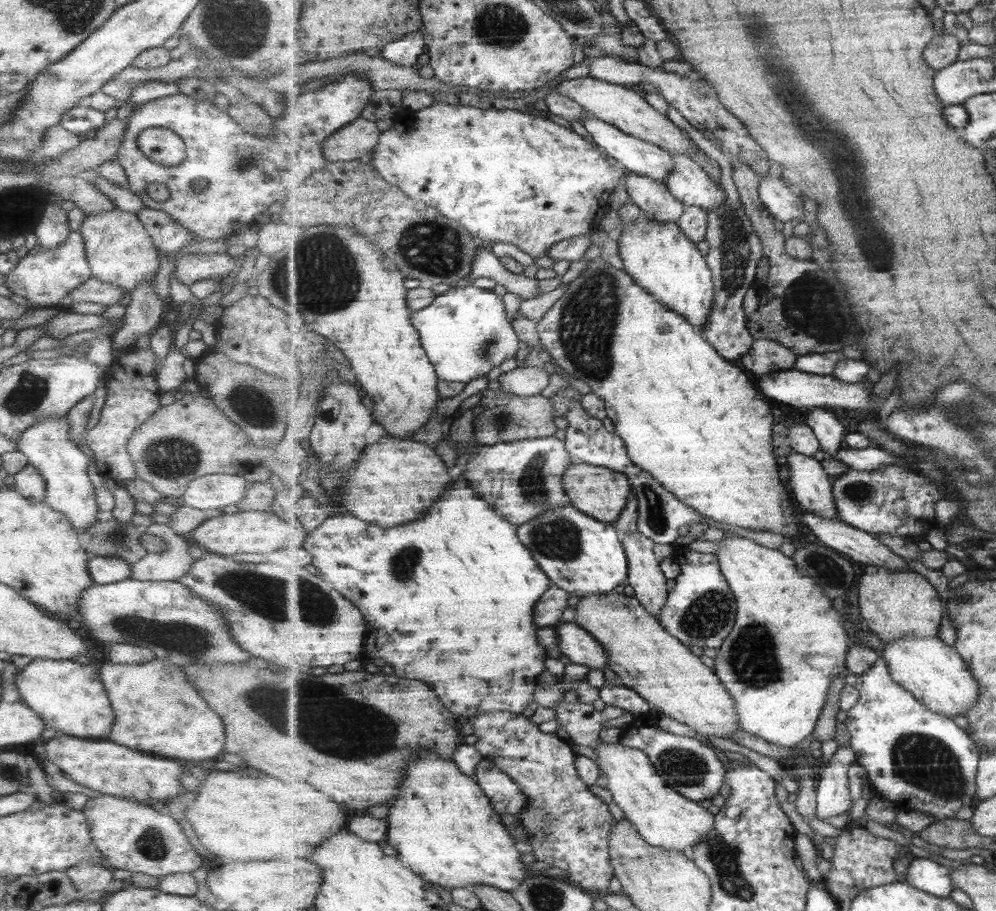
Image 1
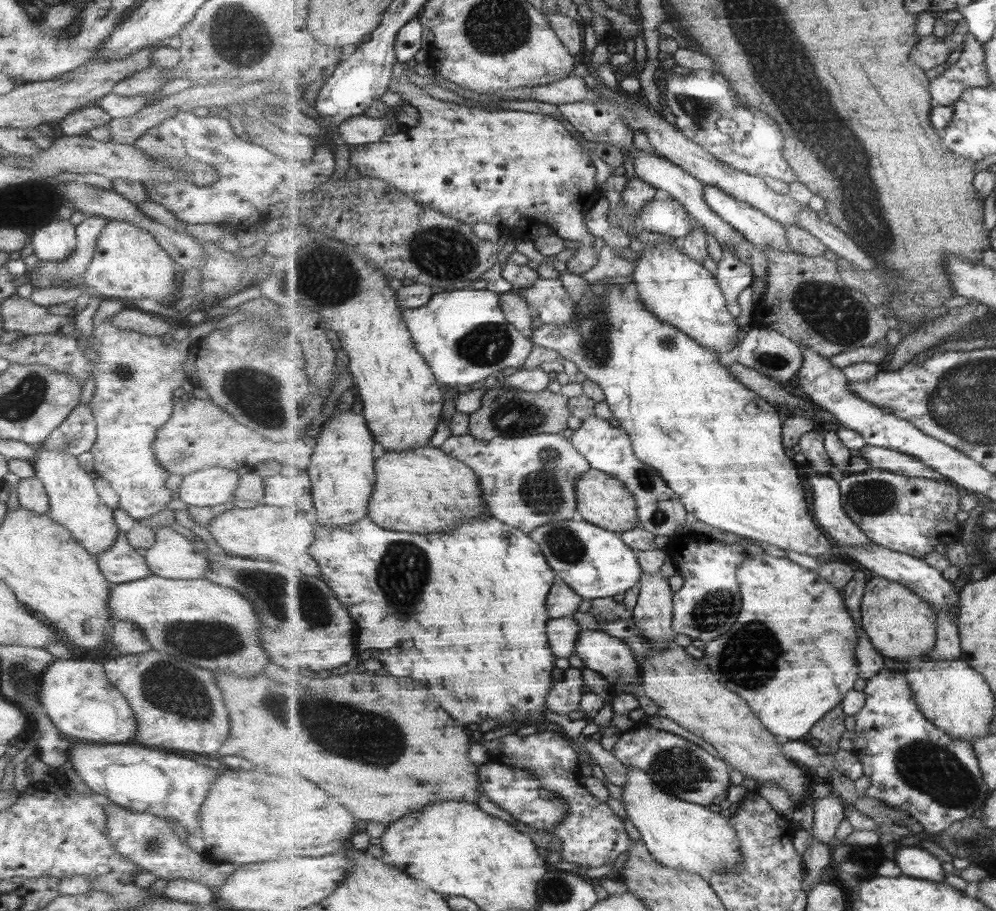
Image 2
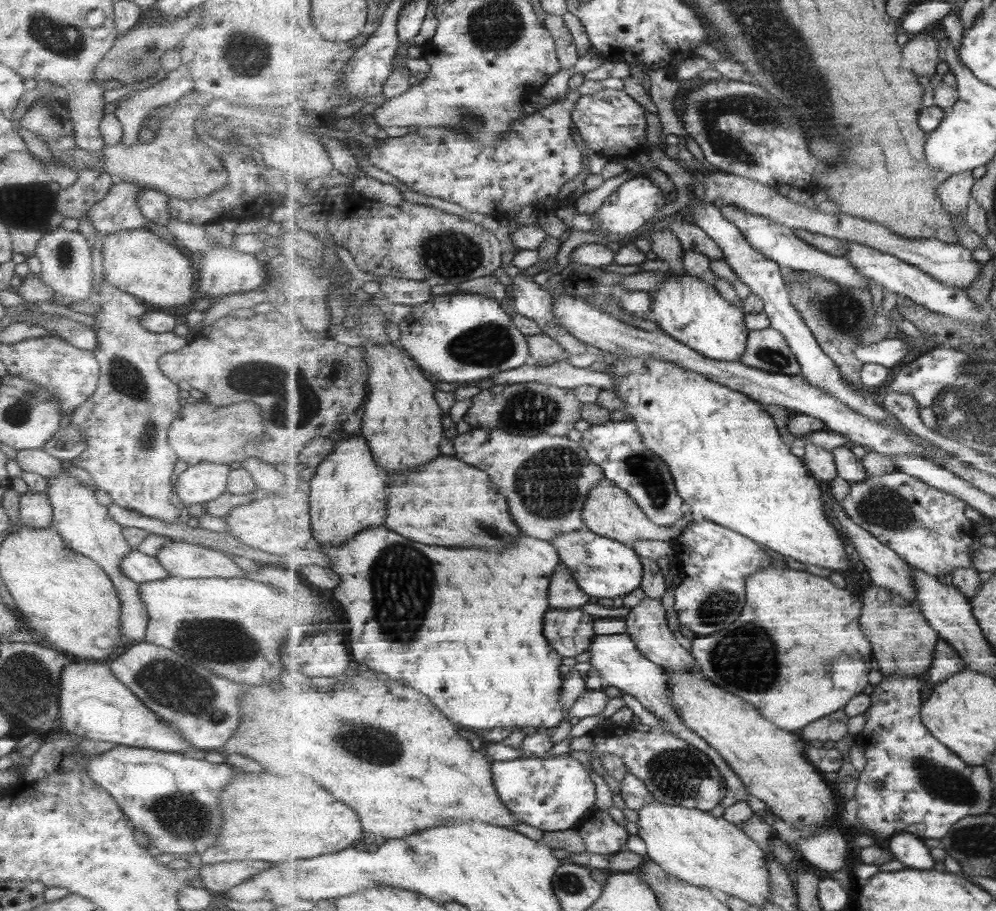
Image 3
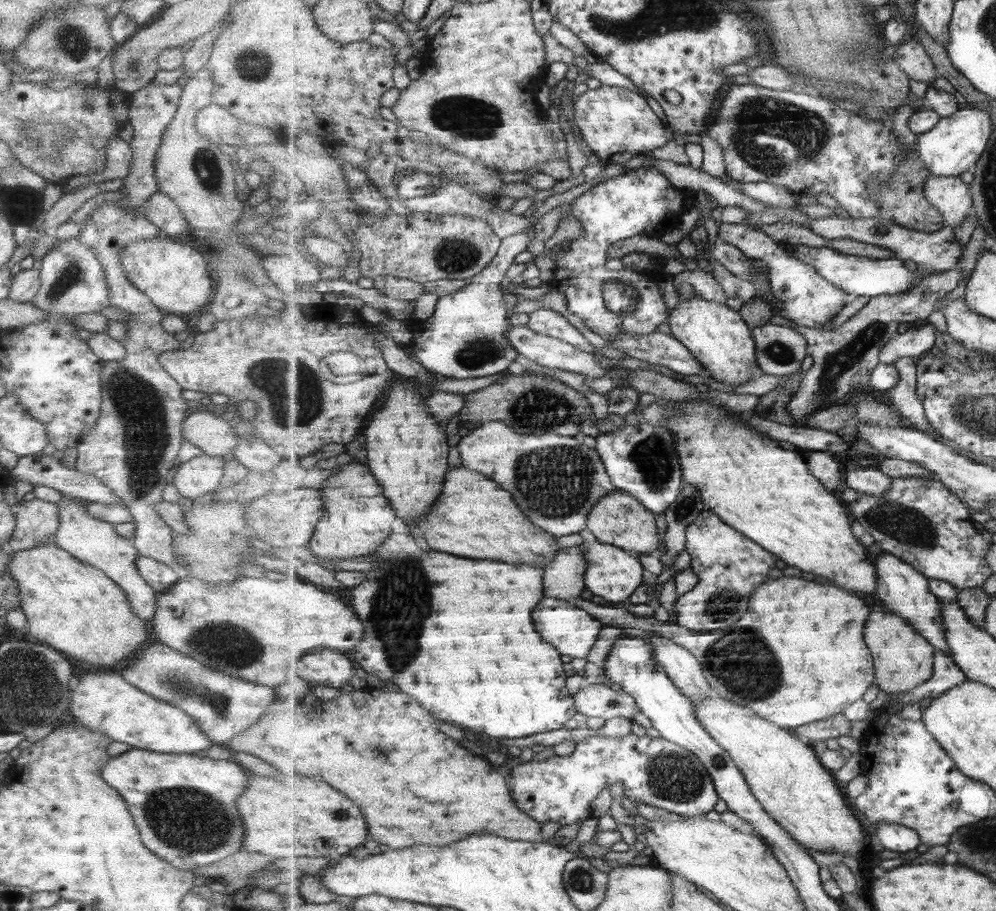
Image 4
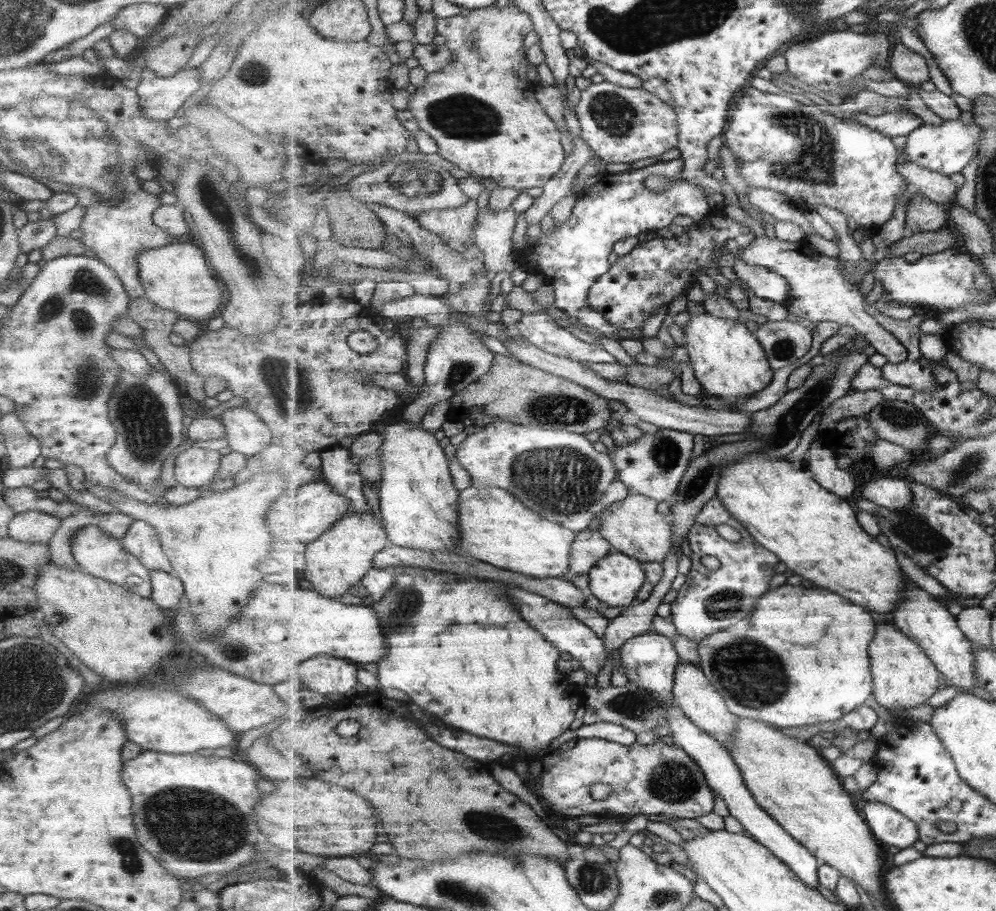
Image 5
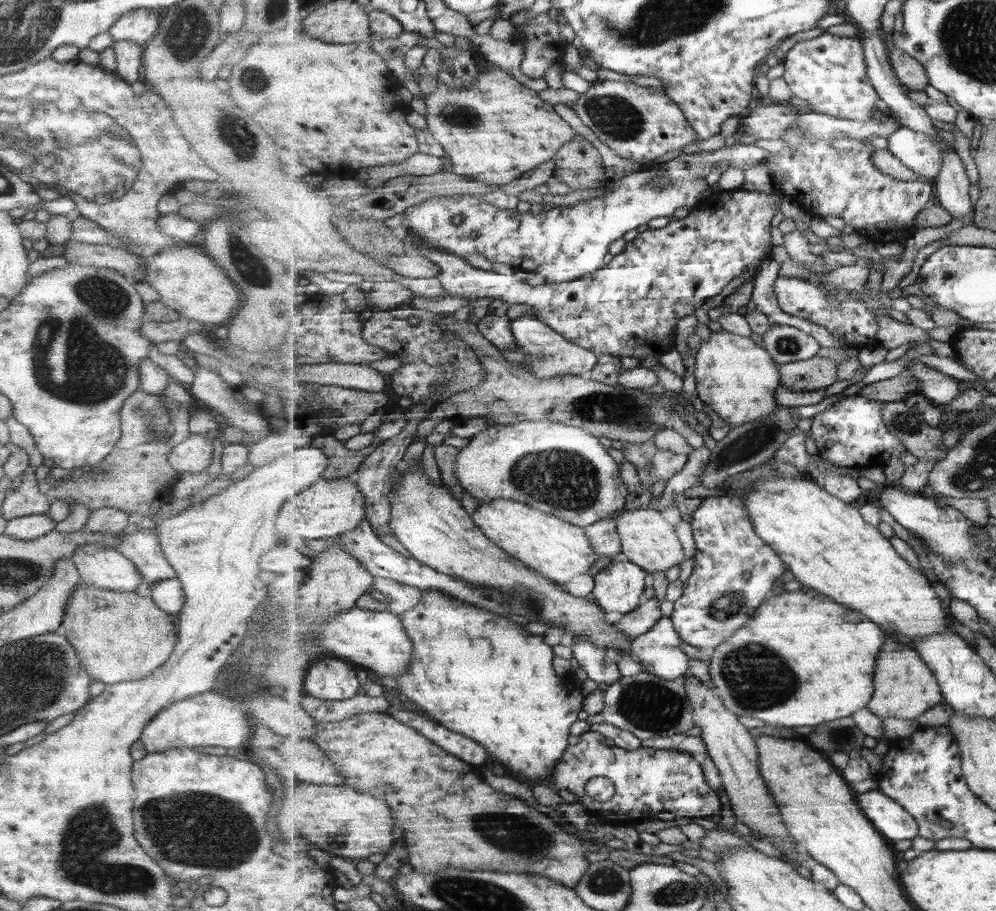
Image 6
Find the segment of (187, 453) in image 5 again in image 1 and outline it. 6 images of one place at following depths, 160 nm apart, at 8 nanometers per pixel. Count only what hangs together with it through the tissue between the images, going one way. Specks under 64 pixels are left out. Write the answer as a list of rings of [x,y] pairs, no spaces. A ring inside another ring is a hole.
[[[206,474],[190,480],[178,502],[197,510],[222,509],[243,498],[247,481],[234,474]]]

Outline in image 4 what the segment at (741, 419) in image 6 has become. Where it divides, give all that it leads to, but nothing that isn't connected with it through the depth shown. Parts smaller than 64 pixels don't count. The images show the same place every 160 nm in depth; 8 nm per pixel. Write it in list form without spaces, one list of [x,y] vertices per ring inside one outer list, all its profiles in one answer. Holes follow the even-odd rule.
[[[695,293],[693,299],[680,301],[677,308],[670,309],[668,323],[671,334],[689,348],[693,356],[709,371],[709,376],[719,382],[739,386],[749,382],[755,370],[760,369],[752,327],[745,322],[739,310],[705,300]]]

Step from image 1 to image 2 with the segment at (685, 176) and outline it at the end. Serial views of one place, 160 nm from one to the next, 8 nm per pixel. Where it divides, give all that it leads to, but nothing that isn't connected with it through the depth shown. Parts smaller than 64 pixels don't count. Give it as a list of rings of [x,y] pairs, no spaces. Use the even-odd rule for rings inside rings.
[[[705,184],[706,201],[712,209],[759,249],[772,246],[777,250],[792,250],[785,225],[753,208],[748,202],[737,200],[716,186]]]

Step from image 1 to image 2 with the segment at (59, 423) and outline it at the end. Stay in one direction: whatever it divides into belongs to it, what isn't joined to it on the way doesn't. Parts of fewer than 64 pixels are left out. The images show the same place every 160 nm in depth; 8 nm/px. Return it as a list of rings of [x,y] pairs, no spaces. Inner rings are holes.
[[[39,444],[32,445],[32,447],[38,454],[31,466],[34,476],[40,480],[44,488],[48,500],[47,516],[55,524],[65,528],[71,538],[92,557],[105,552],[116,541],[118,529],[111,515],[113,509],[99,500],[95,489],[93,489],[93,479],[79,467],[75,456],[69,456],[64,452],[49,452]]]

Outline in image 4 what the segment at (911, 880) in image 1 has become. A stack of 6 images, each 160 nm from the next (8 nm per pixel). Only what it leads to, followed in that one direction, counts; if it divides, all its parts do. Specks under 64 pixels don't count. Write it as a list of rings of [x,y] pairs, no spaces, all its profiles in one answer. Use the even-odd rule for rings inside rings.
[[[881,821],[874,830],[882,846],[897,852],[909,852],[917,850],[917,846],[922,844],[920,834],[902,824]]]

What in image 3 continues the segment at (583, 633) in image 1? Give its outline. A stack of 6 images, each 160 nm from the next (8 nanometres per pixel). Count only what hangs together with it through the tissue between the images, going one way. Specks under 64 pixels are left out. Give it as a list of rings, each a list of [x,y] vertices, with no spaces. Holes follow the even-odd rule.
[[[627,634],[597,635],[591,642],[589,652],[592,654],[591,664],[599,672],[604,684],[614,686],[622,693],[633,696],[647,711],[650,711],[662,721],[663,725],[661,726],[668,728],[687,744],[692,744],[695,748],[702,750],[725,777],[728,790],[736,794],[739,801],[747,802],[750,792],[741,777],[733,770],[729,761],[721,756],[721,753],[713,748],[708,740],[705,740],[698,732],[687,726],[687,723],[679,716],[679,712],[673,704],[673,698],[671,698],[672,692],[668,683],[668,674],[662,666],[649,660]]]

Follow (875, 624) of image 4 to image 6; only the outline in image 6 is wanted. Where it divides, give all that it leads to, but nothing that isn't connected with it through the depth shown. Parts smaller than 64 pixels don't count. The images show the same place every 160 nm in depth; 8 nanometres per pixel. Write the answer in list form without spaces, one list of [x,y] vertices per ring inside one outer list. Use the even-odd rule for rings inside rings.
[[[889,638],[885,643],[876,664],[874,674],[875,695],[868,705],[870,712],[882,719],[915,720],[923,712],[927,712],[937,705],[944,705],[944,697],[936,673],[928,667],[920,652],[916,648],[913,649],[891,639]]]

